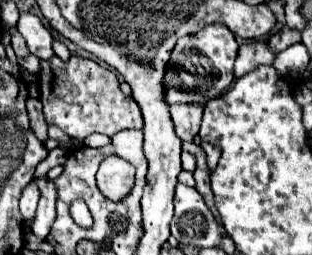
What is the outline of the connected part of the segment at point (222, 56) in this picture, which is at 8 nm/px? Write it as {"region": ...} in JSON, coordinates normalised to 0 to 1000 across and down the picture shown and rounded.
{"region":[[[670,94],[631,133],[580,149],[548,212],[529,290],[535,408],[670,400],[696,384],[747,314],[753,227],[760,227],[760,157],[747,125],[721,110],[721,94]]]}

